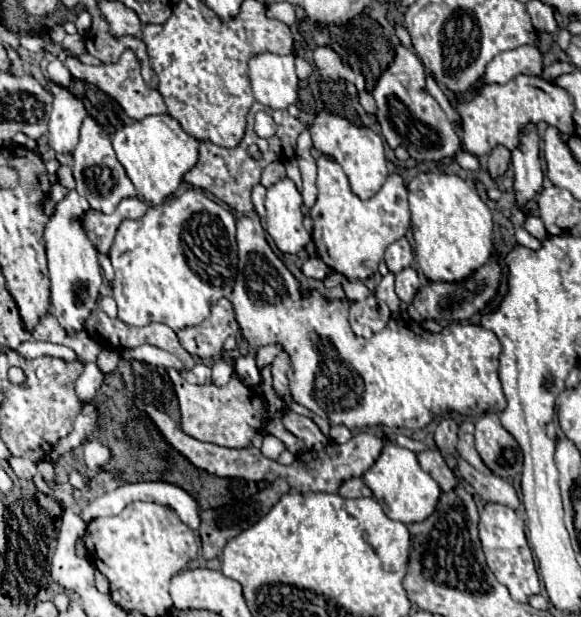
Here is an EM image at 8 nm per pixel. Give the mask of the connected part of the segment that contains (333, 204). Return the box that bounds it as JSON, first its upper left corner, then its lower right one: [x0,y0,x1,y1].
[309,155,411,281]

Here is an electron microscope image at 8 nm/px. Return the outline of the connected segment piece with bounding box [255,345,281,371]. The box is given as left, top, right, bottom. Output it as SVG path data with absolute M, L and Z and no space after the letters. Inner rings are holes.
M269 345L269 347L265 347L265 349L259 349L259 351L257 351L255 359L257 359L257 365L259 365L259 369L261 369L261 371L273 363L273 359L275 359L275 357L277 357L277 353L279 353L279 349L281 349L279 345Z

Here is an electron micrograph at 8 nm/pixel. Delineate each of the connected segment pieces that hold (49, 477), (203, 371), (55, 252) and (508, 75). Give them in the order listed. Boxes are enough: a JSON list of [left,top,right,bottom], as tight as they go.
[[37,459,55,483],[183,365,211,383],[45,191,103,335],[483,45,541,83]]

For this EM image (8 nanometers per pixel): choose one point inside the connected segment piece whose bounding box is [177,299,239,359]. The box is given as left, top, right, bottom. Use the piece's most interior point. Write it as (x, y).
(205, 340)

